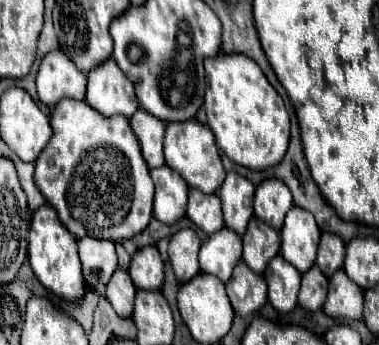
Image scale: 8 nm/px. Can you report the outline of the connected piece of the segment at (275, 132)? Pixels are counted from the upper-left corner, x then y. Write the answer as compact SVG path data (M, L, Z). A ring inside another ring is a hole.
M221 53L205 59L209 87L205 93L207 125L211 127L217 147L237 165L247 169L267 169L281 163L289 145L289 113L283 99L247 55Z

